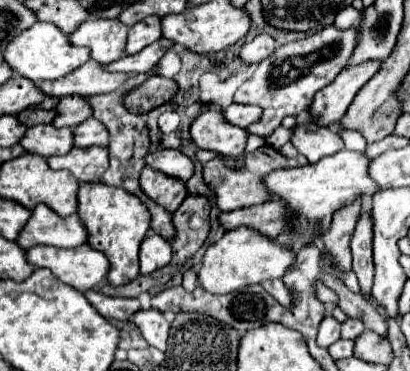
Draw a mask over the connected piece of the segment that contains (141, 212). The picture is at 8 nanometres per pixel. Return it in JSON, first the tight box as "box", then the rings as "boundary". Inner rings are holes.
{"box":[77,181,151,285],"boundary":[[[101,181],[83,183],[79,187],[77,201],[79,201],[77,215],[81,217],[89,233],[91,247],[105,253],[105,257],[111,263],[107,281],[111,285],[123,285],[135,279],[139,275],[139,247],[151,227],[151,213],[147,205],[127,189],[105,185]]]}

